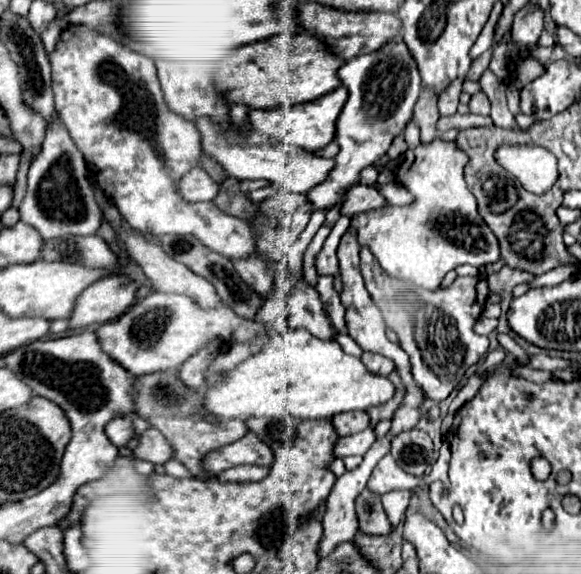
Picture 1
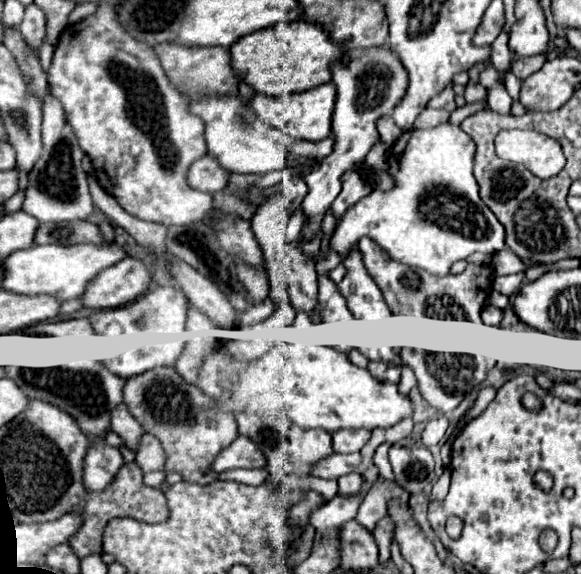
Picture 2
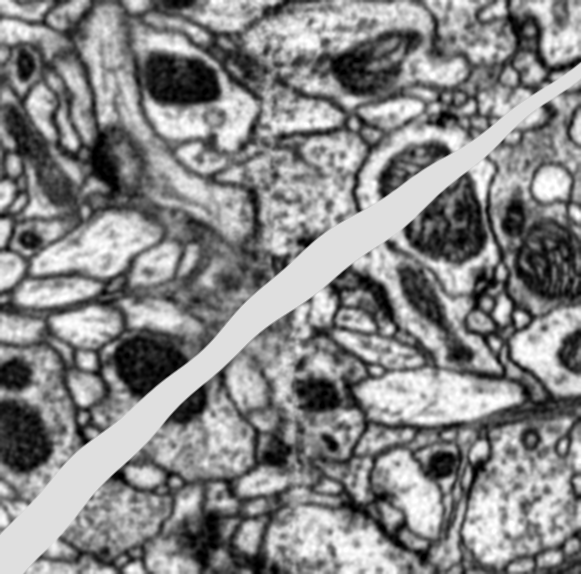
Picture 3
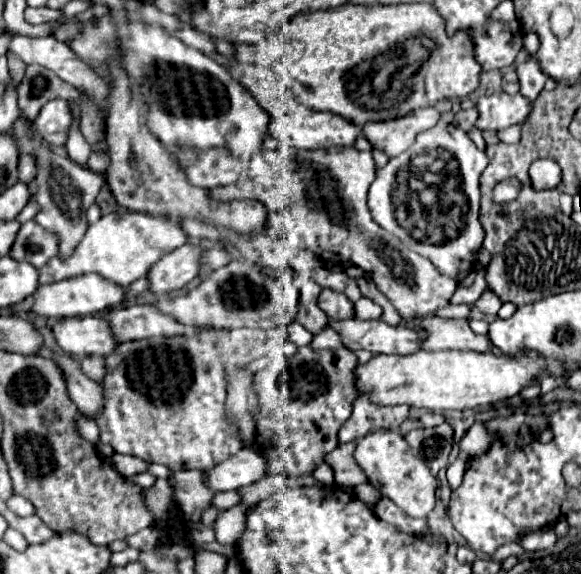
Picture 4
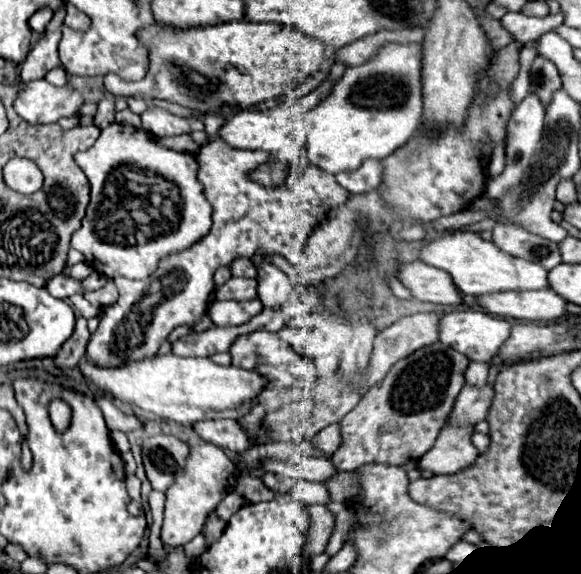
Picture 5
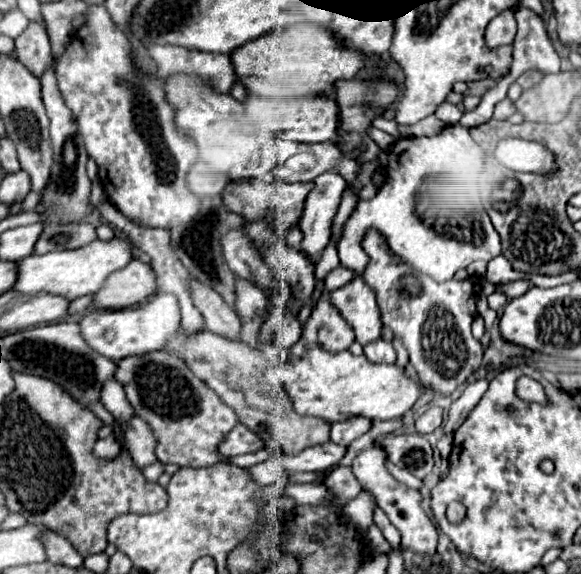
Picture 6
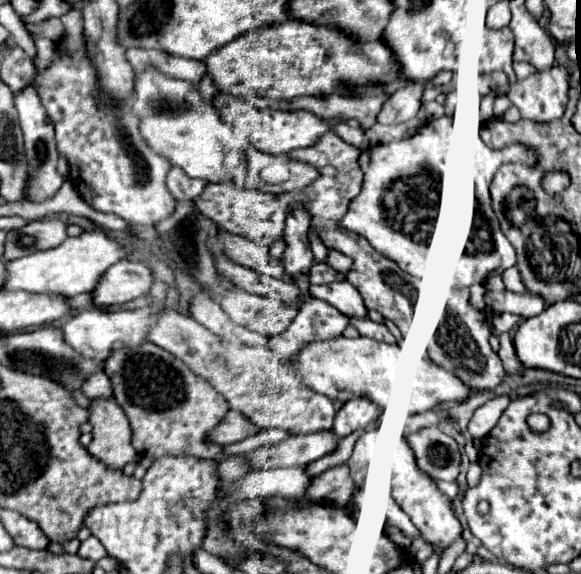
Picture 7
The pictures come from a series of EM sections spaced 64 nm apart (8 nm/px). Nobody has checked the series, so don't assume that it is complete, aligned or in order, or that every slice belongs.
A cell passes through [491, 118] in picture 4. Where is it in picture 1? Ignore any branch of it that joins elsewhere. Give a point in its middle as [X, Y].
[560, 87]

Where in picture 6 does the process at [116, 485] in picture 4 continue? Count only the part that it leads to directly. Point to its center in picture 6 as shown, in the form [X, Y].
[41, 453]

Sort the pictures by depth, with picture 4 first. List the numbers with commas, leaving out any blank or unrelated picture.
4, 3, 5, 7, 6, 2, 1

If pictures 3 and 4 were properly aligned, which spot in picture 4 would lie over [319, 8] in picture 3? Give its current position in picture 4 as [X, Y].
[330, 21]

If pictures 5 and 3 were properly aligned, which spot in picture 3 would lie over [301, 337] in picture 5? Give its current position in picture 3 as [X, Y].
[299, 341]

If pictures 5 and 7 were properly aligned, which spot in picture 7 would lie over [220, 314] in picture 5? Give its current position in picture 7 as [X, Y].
[348, 296]

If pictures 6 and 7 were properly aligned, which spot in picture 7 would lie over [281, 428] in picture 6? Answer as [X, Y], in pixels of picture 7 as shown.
[275, 414]

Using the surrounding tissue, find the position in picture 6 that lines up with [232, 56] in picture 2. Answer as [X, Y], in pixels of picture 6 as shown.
[228, 65]

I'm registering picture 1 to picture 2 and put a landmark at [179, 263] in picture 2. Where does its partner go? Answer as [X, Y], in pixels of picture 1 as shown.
[181, 270]

